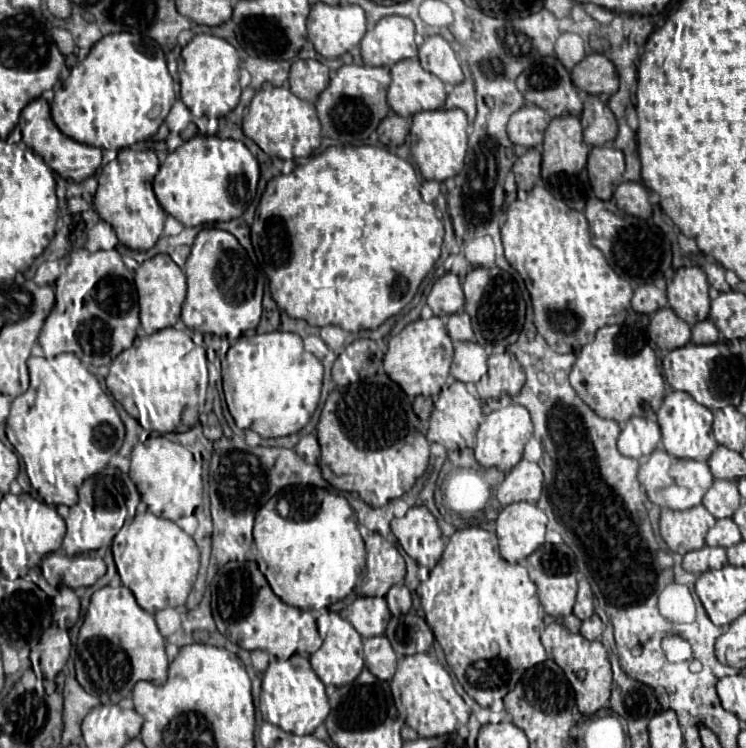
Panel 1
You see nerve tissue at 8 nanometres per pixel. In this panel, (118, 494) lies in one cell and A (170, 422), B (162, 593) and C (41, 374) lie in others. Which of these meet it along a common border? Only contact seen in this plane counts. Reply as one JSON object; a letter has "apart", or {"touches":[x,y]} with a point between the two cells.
{"A":"apart","B":{"touches":[119,530]},"C":{"touches":[82,483]}}

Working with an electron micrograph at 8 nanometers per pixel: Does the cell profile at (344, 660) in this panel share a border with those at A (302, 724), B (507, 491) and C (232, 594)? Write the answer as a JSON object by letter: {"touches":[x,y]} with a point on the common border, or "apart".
{"A":{"touches":[317,675]},"B":"apart","C":{"touches":[319,636]}}

